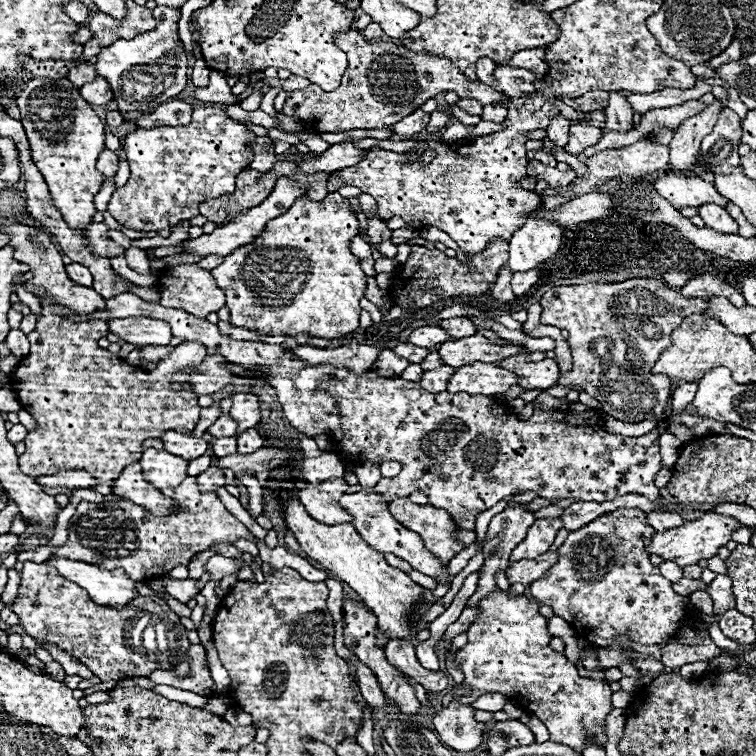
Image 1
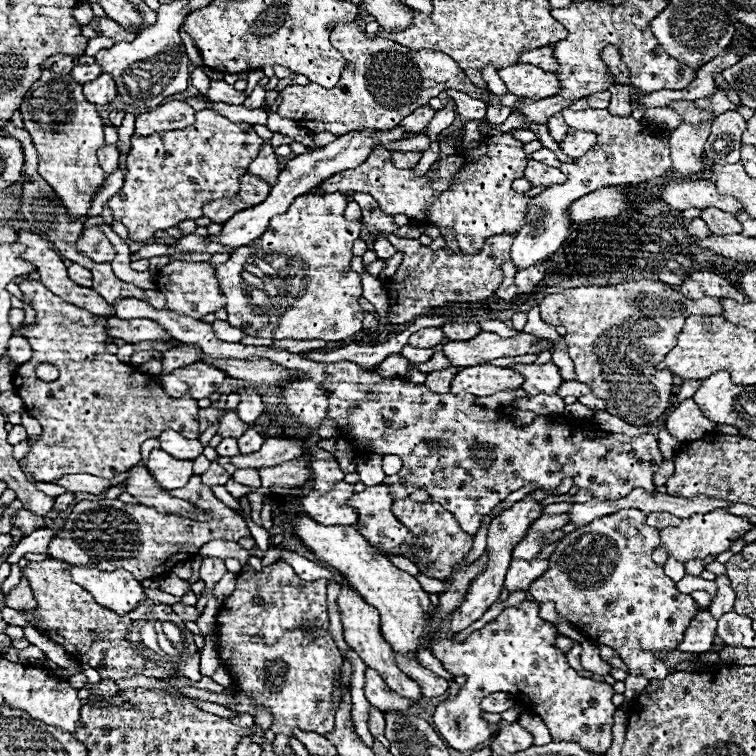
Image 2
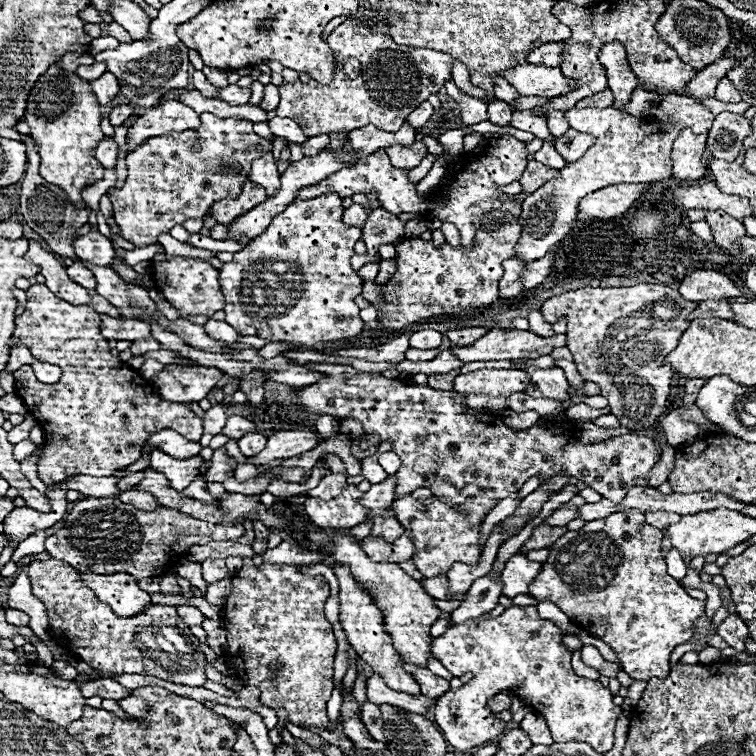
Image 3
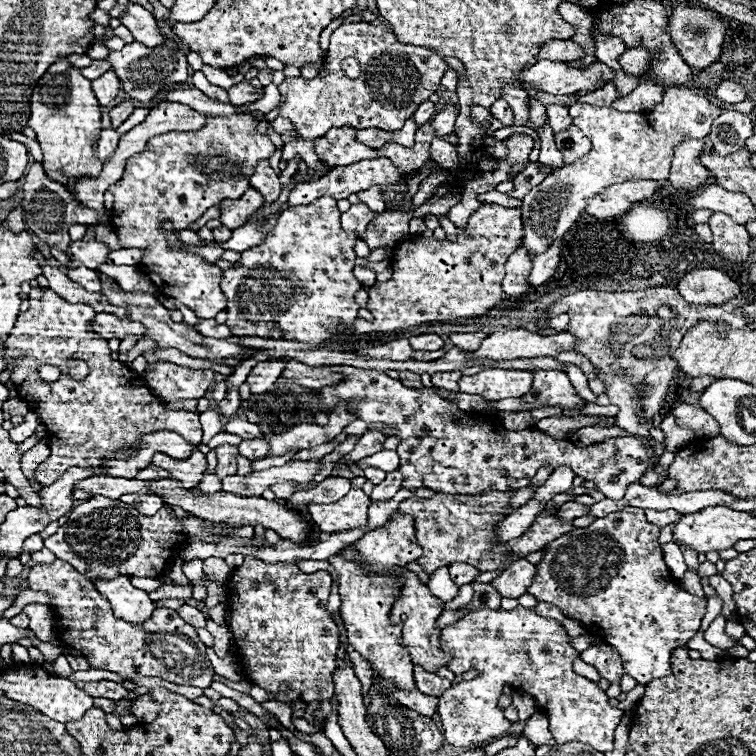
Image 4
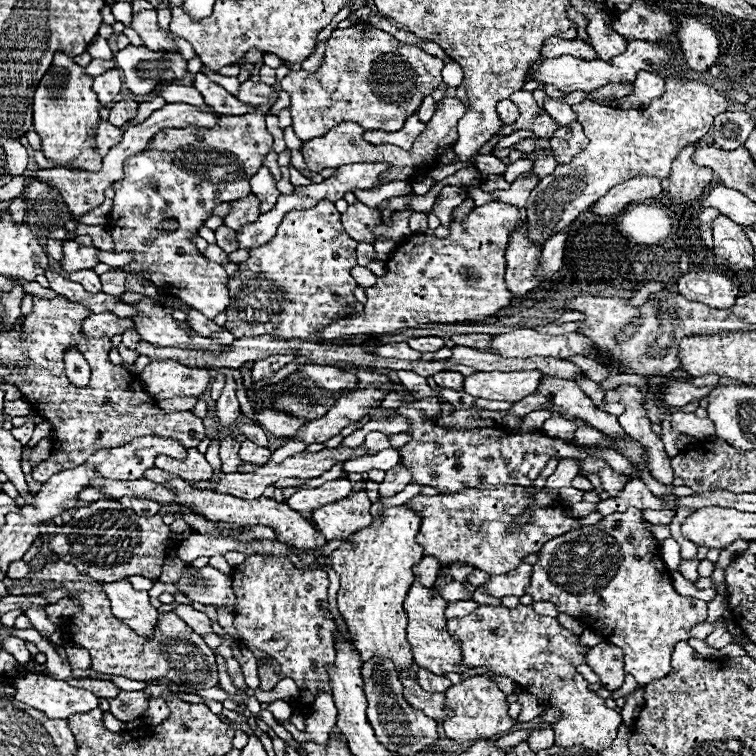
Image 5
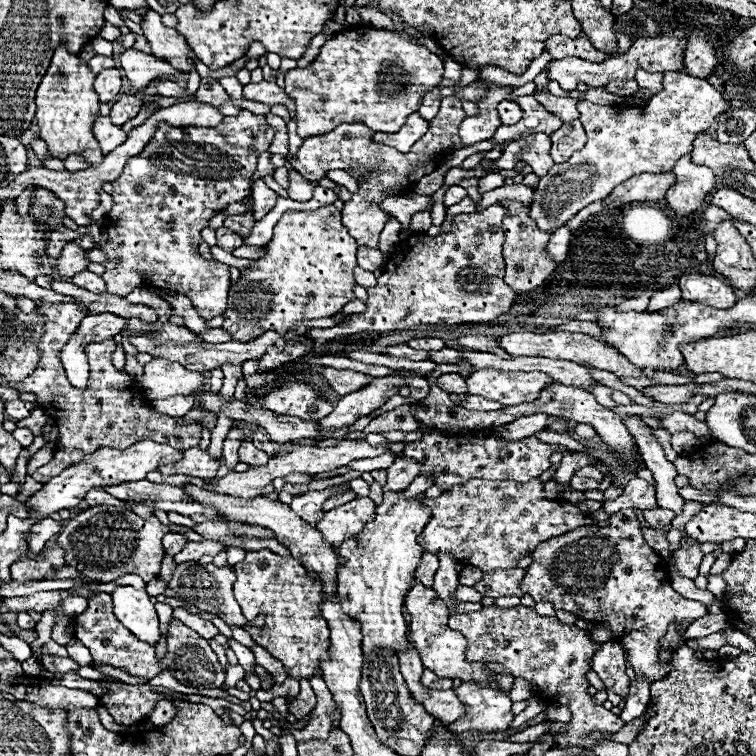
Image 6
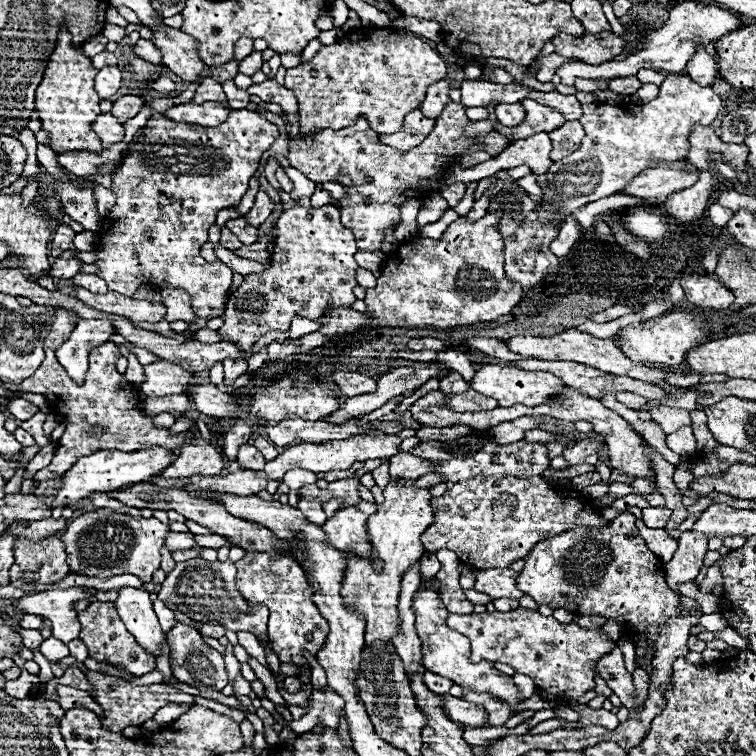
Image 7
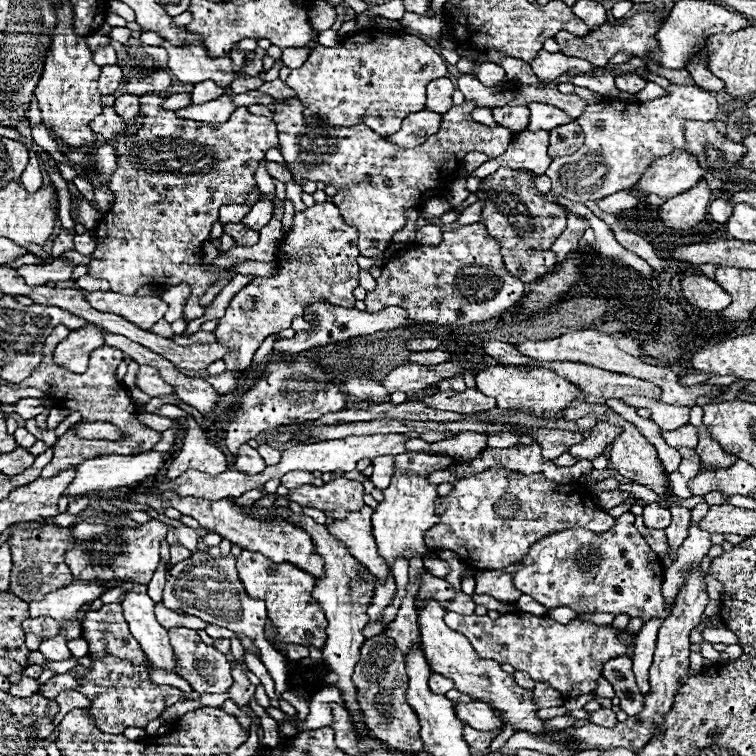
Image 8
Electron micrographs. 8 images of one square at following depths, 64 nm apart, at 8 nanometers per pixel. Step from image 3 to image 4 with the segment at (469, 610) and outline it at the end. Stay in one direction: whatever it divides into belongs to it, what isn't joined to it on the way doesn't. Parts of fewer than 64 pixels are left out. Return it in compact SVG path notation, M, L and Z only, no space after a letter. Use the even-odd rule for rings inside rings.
M472 582L474 598L470 602L470 612L476 612L480 608L500 608L500 594L496 594L496 588L484 582Z

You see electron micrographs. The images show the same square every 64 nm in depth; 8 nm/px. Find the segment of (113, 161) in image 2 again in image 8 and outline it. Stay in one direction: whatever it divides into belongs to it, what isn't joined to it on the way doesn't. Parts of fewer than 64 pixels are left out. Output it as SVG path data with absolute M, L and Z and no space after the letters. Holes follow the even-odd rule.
M104 108L102 114L98 114L92 122L90 122L90 128L104 136L106 142L112 142L118 134L124 134L126 130L126 124L122 122L122 118L114 112L114 108Z

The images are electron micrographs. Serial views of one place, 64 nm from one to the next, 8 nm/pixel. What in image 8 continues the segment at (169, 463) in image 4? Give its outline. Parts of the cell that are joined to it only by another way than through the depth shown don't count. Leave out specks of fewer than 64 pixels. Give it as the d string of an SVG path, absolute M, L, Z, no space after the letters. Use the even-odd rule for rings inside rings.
M190 420L190 426L188 426L180 452L168 464L166 476L170 480L178 478L188 468L196 468L210 476L216 476L216 474L222 474L228 470L226 454L220 448L208 444L208 440L204 438L204 432L200 430L200 426L194 420Z

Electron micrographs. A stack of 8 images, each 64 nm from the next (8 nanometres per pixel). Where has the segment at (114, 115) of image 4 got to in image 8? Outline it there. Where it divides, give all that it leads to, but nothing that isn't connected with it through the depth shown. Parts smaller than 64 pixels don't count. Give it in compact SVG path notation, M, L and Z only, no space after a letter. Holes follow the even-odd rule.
M124 94L124 96L118 96L116 102L114 102L114 110L120 118L124 118L124 122L130 122L132 118L138 116L140 112L140 98L134 96L134 94Z

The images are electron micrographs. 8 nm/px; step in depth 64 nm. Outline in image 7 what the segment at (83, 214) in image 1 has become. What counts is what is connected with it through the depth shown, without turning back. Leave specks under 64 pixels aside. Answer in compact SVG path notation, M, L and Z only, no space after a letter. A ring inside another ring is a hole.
M62 28L58 34L58 44L56 44L56 48L50 56L48 68L44 72L44 78L42 78L40 86L36 88L38 118L42 122L42 130L48 132L50 148L56 154L64 154L64 152L72 152L72 150L86 150L86 152L94 152L94 154L102 152L102 142L90 130L90 124L100 114L100 108L98 108L100 98L94 90L96 74L98 74L98 70L92 66L90 58L86 58L82 54L82 46L74 48L72 36L68 34L66 28Z

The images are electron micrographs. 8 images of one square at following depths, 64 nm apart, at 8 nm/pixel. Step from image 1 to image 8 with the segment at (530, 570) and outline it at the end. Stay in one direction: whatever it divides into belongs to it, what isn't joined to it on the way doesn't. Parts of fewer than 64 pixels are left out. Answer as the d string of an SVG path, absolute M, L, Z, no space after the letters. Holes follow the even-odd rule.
M484 570L476 574L476 594L490 594L500 602L516 602L522 594L512 586L512 574L502 570Z

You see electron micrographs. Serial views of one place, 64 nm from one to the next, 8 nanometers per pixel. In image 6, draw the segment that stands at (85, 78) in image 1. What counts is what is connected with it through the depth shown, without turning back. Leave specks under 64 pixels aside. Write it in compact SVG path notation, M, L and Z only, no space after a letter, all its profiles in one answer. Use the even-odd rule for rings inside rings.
M94 56L94 58L88 62L88 68L90 68L94 74L98 74L98 72L104 70L104 68L112 68L112 66L116 66L116 60L114 60L114 58L106 58L106 56Z

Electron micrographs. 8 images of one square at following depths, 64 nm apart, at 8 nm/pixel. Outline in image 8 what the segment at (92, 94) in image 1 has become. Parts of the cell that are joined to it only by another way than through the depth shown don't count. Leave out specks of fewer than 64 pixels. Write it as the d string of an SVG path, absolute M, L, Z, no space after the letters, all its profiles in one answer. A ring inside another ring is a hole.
M102 66L102 74L98 78L98 90L102 96L114 94L114 90L122 82L122 68L120 66Z

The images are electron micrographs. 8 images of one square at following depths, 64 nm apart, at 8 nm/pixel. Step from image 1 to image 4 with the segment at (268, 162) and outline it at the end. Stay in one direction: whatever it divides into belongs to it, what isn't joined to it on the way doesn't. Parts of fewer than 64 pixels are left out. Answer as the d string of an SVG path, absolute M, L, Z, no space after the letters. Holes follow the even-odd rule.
M260 160L256 164L256 172L250 178L250 186L260 190L260 194L264 196L264 206L272 204L274 198L280 194L280 188L282 188L278 174L272 170L268 160Z

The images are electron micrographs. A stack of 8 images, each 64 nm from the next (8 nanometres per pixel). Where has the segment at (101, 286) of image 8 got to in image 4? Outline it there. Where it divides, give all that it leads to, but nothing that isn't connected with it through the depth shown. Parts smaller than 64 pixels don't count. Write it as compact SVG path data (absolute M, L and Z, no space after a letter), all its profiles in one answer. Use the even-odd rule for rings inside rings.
M84 266L70 268L68 270L68 278L74 280L74 282L78 282L88 292L100 292L100 280L98 280L96 270L90 270L90 268L84 268Z

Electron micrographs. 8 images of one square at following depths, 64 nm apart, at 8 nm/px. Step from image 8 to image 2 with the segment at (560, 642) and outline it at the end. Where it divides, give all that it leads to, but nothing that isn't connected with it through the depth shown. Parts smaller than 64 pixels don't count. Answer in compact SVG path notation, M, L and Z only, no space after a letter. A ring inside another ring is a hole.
M524 600L520 604L504 608L496 620L488 622L480 630L474 630L462 643L455 643L454 637L434 641L430 648L434 656L444 664L444 668L452 674L466 676L466 682L460 686L458 696L454 700L440 702L434 712L434 726L438 734L448 742L448 746L452 746L458 752L464 752L490 740L490 724L482 722L480 718L480 702L484 696L492 692L506 692L512 696L520 696L520 704L526 704L544 720L554 742L576 742L586 750L606 752L612 742L612 714L616 712L612 704L614 690L610 684L578 676L576 670L570 668L566 654L554 646L556 638L556 628L538 616L538 604Z

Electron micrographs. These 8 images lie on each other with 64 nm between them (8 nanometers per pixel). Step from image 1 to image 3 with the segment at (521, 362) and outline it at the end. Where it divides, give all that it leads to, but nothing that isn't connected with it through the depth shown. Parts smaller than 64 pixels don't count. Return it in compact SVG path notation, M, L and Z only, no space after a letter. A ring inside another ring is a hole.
M556 366L550 368L526 368L524 372L528 372L530 384L528 384L528 394L532 398L558 398L560 402L568 400L568 380L564 376L564 372Z

